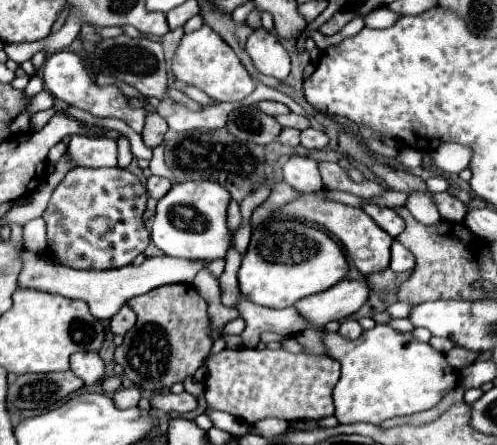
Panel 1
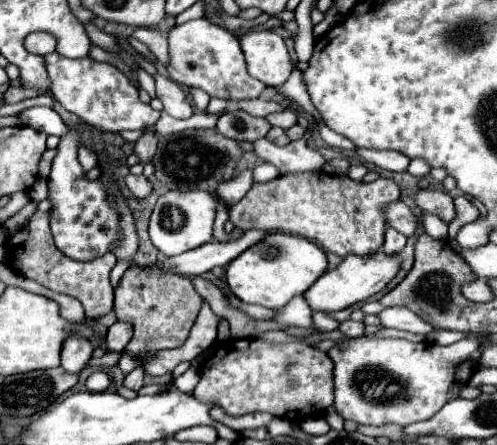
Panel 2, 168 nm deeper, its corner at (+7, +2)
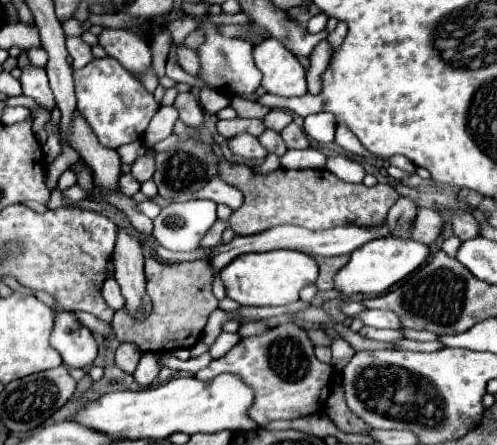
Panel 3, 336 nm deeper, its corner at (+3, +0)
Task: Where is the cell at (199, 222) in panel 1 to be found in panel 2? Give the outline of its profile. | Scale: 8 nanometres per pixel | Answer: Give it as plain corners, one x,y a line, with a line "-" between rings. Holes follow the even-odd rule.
167,191
157,199
157,205
149,219
149,237
151,243
167,257
185,253
189,249
201,247
213,241
213,223
217,213
217,199
209,191

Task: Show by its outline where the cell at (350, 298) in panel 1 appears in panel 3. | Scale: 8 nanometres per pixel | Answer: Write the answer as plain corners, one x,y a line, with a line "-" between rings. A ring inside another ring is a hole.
381,237
365,243
363,247
351,253
351,261
335,275
335,289
351,295
351,293
383,293
393,283
401,281
413,269
417,269
429,257
429,245
415,239
397,239
397,237

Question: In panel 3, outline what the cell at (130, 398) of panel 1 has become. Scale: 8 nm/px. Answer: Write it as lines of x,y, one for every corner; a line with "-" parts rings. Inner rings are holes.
145,353
145,355
141,357
141,361
139,361
139,365
137,365
137,371
133,373
133,377
135,377
135,381
137,381
139,385
147,387
147,385
151,385
151,381
157,377
157,373
159,373
159,363
157,363
157,359
159,359
157,353

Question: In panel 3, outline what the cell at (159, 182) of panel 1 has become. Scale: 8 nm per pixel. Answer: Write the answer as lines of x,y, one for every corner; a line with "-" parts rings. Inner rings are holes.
127,173
127,175
121,175
121,177
119,177
119,191
125,193
127,197
131,197
133,193
137,193
139,187
141,187
141,185
133,179
133,175

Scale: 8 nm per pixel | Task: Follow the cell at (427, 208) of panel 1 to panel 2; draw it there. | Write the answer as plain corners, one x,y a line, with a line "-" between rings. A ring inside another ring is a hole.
423,213
421,215
421,223
423,223
425,233
431,235
433,239
447,239
447,223
445,221
437,219
431,213

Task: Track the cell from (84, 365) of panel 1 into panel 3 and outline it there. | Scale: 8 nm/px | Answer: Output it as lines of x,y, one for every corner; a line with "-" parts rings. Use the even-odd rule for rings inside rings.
67,311
55,315
49,343
53,349
59,351
63,363
69,367
89,367
97,357
97,341
93,333

